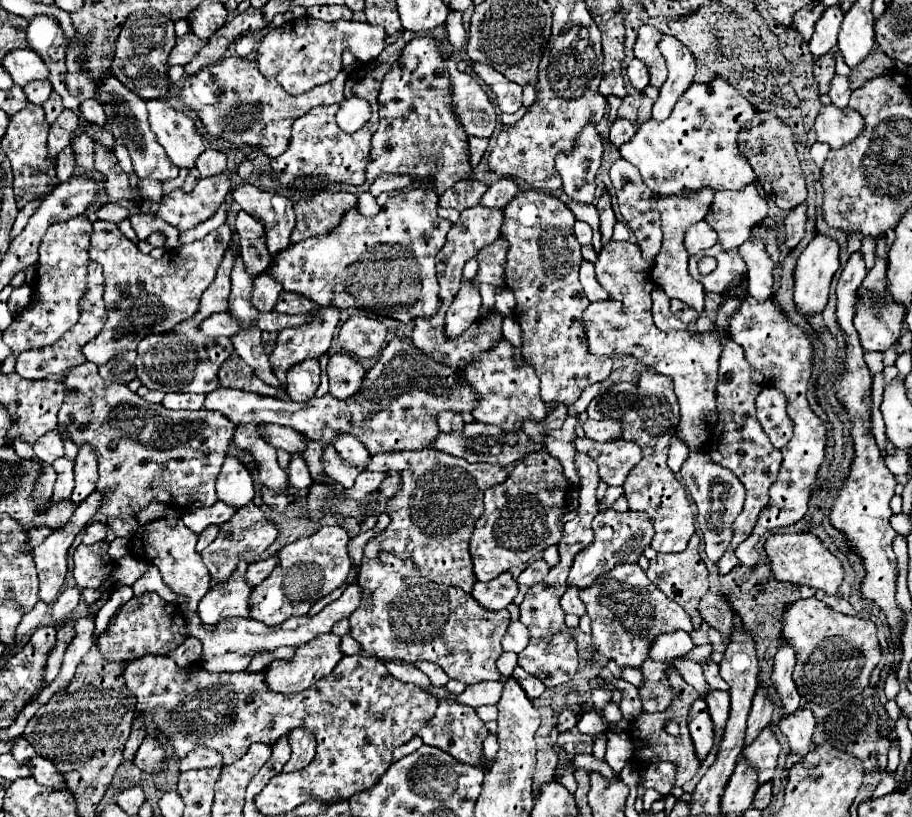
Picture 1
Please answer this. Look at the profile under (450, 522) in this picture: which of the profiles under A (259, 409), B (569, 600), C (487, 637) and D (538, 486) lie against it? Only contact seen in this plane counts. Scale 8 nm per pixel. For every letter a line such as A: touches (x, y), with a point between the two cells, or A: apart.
A: touches (401, 450)
B: apart
C: touches (422, 575)
D: touches (483, 498)

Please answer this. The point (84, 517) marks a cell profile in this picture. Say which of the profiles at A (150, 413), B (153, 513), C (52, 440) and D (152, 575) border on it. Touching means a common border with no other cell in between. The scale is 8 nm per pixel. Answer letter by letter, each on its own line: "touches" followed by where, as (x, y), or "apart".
A: touches (102, 499)
B: apart
C: apart
D: apart

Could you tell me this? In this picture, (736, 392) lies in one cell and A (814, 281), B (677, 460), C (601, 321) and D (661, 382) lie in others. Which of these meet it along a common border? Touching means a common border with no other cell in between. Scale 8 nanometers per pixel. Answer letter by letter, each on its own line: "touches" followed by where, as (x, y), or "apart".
A: apart
B: apart
C: touches (715, 390)
D: apart

